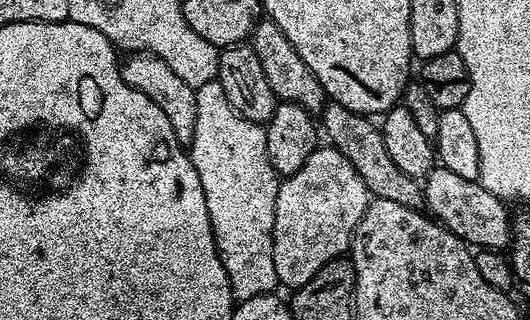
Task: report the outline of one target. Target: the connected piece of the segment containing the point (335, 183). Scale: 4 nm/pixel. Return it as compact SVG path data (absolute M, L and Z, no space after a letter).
M314 149L304 167L300 167L296 175L285 178L278 187L272 263L276 263L279 282L289 287L308 283L320 267L343 256L351 248L354 228L360 223L371 200L364 180L338 149Z

